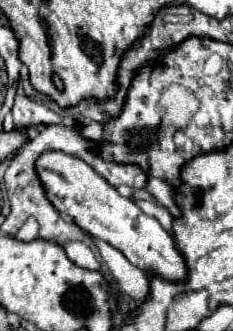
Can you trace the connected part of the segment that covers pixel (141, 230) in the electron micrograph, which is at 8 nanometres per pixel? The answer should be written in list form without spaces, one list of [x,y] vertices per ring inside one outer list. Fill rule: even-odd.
[[[43,152],[35,162],[35,172],[49,202],[61,214],[71,216],[83,232],[101,238],[113,248],[121,250],[131,264],[145,270],[147,274],[159,274],[161,278],[173,282],[179,282],[187,276],[185,262],[171,234],[165,232],[155,218],[143,214],[143,210],[131,198],[123,198],[81,158],[65,152]]]

